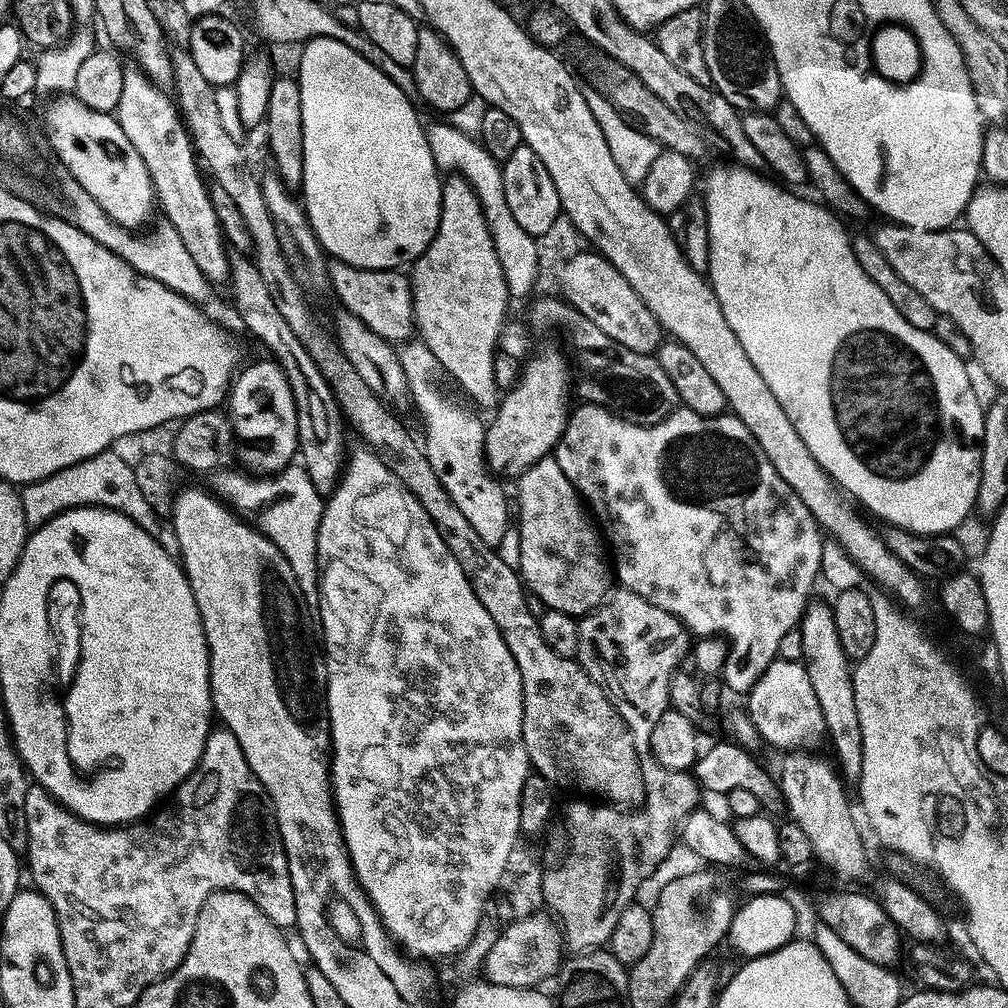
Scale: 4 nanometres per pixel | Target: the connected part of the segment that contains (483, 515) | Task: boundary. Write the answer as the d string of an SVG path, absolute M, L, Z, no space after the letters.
M413 338L401 343L398 351L402 370L406 370L411 403L420 407L420 416L424 419L424 432L428 437L423 437L422 447L430 458L430 466L434 466L434 474L442 478L442 486L446 486L462 514L466 514L478 538L482 538L488 548L499 549L502 538L506 538L510 530L508 496L500 485L503 483L490 473L484 459L485 421L480 421L475 411L467 412L448 397L444 389L444 367L438 358L434 358L434 350L430 350L423 340Z

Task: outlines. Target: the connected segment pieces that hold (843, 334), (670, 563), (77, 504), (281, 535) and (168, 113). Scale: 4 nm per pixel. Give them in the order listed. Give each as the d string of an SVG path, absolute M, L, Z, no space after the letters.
M764 176L759 180L752 180L752 188L760 188L760 212L720 212L720 204L712 204L712 208L708 211L708 233L710 234L710 262L708 263L708 272L710 273L710 283L713 290L716 291L716 297L720 305L724 307L726 314L726 322L730 322L730 330L734 330L734 334L738 338L738 342L742 342L742 346L746 350L746 354L750 354L750 362L754 362L754 366L758 370L758 374L762 374L762 378L766 378L766 386L770 386L770 390L774 390L774 398L778 398L778 402L782 402L782 410L786 410L786 414L790 414L790 422L794 422L794 426L798 430L798 434L802 434L802 442L806 442L806 446L810 446L810 454L814 454L814 458L827 471L829 476L836 481L837 485L853 501L857 500L860 504L865 504L874 515L880 520L885 520L885 525L901 528L907 532L912 532L916 536L947 536L955 533L955 528L960 528L968 520L971 512L977 511L976 499L978 498L978 490L982 482L982 454L984 453L984 417L986 415L985 405L980 405L980 396L976 393L976 388L972 385L972 376L968 373L966 360L954 354L949 346L946 346L932 332L923 332L915 329L902 318L902 314L894 308L893 302L886 296L881 286L876 281L872 281L869 274L859 265L858 258L855 257L853 248L853 237L848 236L848 232L844 229L845 221L841 219L837 213L823 203L815 202L811 204L808 200L803 200L795 191L789 190L782 186L779 192L776 192L780 184L775 183L772 188L764 188Z
M585 403L583 407L577 412L575 409L569 415L568 428L556 445L554 459L558 462L558 466L562 466L562 474L566 474L566 478L586 501L591 515L598 521L603 539L614 561L615 579L617 576L620 579L617 581L623 587L646 598L646 602L666 610L671 616L678 617L693 637L723 637L730 645L728 660L722 673L722 680L728 683L725 684L727 691L741 694L752 692L762 674L766 674L766 670L781 655L780 647L783 646L784 639L799 629L804 613L809 611L808 599L816 588L816 579L818 581L821 579L824 567L826 536L820 523L816 521L814 514L810 514L802 498L798 498L798 494L794 494L792 487L780 477L778 470L774 470L770 458L766 458L754 434L746 430L746 426L737 416L731 414L703 416L691 412L689 408L681 407L680 412L674 413L669 420L661 419L654 427L643 428L640 424L631 424L629 420L609 412L607 408L601 408L599 404Z
M116 450L103 452L78 466L70 466L50 478L40 480L37 484L27 485L23 489L22 499L24 513L33 529L50 522L58 514L69 512L71 508L109 508L126 514L126 518L138 522L142 530L150 533L157 531L158 514L150 502L146 502L142 489L138 487L135 467L131 463L127 464Z
M289 466L283 472L269 475L267 478L253 478L248 474L239 476L236 472L228 471L232 470L220 470L215 473L216 481L210 485L211 491L225 498L241 513L249 517L256 516L255 523L262 526L264 535L271 538L274 546L282 550L286 562L290 562L290 570L294 570L294 578L298 578L298 586L302 586L302 594L307 598L309 605L319 605L318 530L322 526L326 500L314 486L308 471L303 466Z
M129 71L124 75L116 117L126 138L133 143L150 170L157 201L168 218L167 223L182 238L183 245L209 283L214 286L227 285L231 279L231 259L224 246L226 238L210 200L209 189L198 170L200 164L191 135L177 105L167 96L143 73Z

